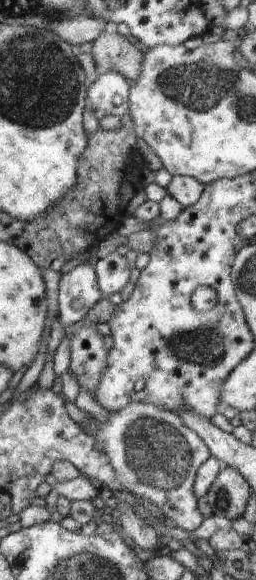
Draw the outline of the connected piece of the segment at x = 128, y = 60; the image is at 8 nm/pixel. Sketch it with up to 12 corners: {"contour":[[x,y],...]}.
{"contour":[[103,32],[92,43],[99,75],[117,71],[132,83],[143,54],[126,37]]}

